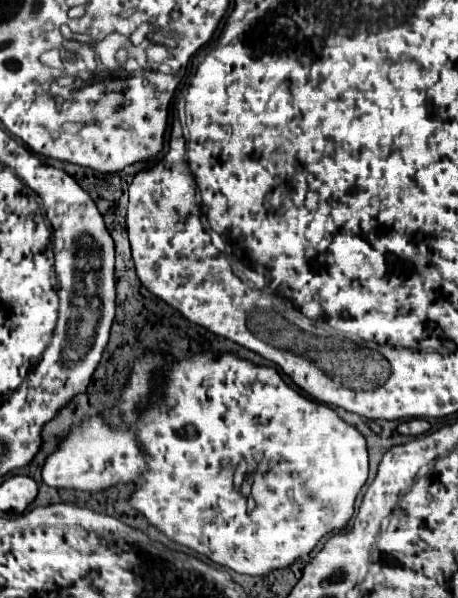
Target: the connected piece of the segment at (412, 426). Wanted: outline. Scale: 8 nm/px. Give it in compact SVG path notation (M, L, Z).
M406 420L398 426L398 432L406 436L420 436L420 434L426 434L428 430L430 430L430 424L426 420Z

